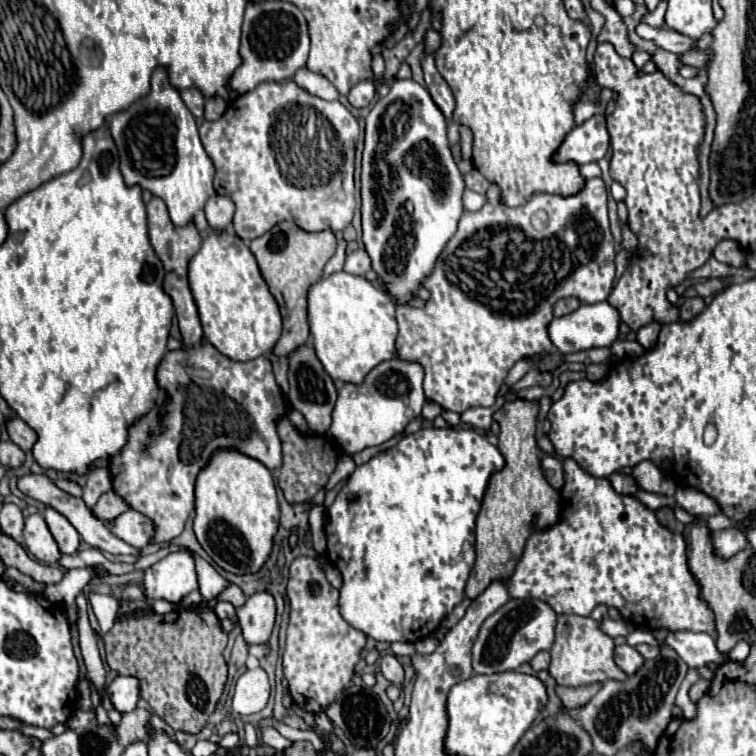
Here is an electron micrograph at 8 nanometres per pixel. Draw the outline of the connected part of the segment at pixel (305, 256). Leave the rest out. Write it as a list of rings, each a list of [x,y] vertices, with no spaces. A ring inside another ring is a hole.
[[[278,222],[278,226],[270,228],[266,234],[254,238],[250,242],[250,250],[256,256],[262,276],[268,282],[284,318],[284,330],[278,344],[274,346],[274,354],[288,356],[308,340],[308,288],[320,280],[324,264],[334,256],[336,236],[332,230],[310,234],[306,230],[298,230],[294,222]]]

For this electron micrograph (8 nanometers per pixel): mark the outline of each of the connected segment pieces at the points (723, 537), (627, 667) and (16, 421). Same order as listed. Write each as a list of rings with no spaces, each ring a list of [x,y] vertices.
[[[736,528],[714,532],[712,540],[714,540],[714,552],[722,558],[730,558],[730,556],[734,556],[736,552],[740,552],[742,548],[748,546],[744,532],[736,530]]]
[[[622,644],[622,646],[616,646],[616,650],[614,650],[614,662],[618,664],[620,670],[624,670],[628,676],[632,676],[642,666],[644,658],[638,654],[636,648]]]
[[[18,416],[8,422],[8,428],[6,428],[6,430],[8,430],[8,434],[10,434],[10,440],[12,440],[14,444],[18,444],[22,450],[32,450],[34,442],[38,440],[36,432],[34,432],[24,420],[20,420]]]

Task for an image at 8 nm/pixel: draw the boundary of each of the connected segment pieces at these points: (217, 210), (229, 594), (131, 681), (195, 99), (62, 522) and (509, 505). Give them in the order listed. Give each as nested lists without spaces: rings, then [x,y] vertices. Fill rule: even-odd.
[[[212,194],[204,206],[204,214],[206,220],[210,224],[210,228],[214,230],[226,230],[232,226],[232,218],[234,218],[234,202],[230,202],[230,198],[220,196],[220,194]]]
[[[232,584],[232,586],[228,586],[228,588],[226,588],[226,590],[224,590],[224,592],[222,592],[222,594],[220,594],[220,596],[216,598],[216,600],[210,600],[210,602],[206,602],[206,604],[214,608],[214,604],[220,601],[231,602],[233,606],[238,608],[242,606],[242,604],[244,604],[246,599],[245,599],[244,592],[242,592],[242,590],[240,590],[240,588],[236,586],[236,584]]]
[[[116,676],[106,690],[118,712],[132,712],[140,700],[140,682],[134,676]]]
[[[186,88],[186,90],[182,90],[180,94],[182,94],[182,100],[186,102],[188,110],[190,110],[196,118],[202,118],[202,114],[204,114],[204,102],[206,102],[204,94],[202,94],[198,88]]]
[[[46,506],[44,510],[44,520],[54,536],[54,540],[60,546],[62,554],[74,554],[78,550],[78,542],[80,542],[80,534],[76,532],[76,528],[54,508]]]
[[[516,398],[506,402],[492,416],[498,426],[498,450],[504,456],[506,464],[502,470],[490,476],[482,510],[476,518],[476,562],[472,574],[466,584],[466,596],[476,598],[492,580],[510,578],[516,562],[524,552],[524,544],[528,536],[534,532],[532,518],[540,516],[540,528],[550,528],[558,522],[560,516],[560,496],[546,482],[540,468],[540,450],[536,444],[536,418],[538,418],[538,402]]]

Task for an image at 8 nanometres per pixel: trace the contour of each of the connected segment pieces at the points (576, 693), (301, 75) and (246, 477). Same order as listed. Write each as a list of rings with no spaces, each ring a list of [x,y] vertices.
[[[602,684],[594,686],[576,686],[576,688],[566,688],[566,692],[560,696],[564,708],[580,708],[590,702],[590,698],[602,688]]]
[[[302,68],[302,70],[298,70],[298,74],[294,74],[294,82],[300,86],[300,88],[304,88],[304,90],[308,90],[310,94],[314,94],[314,96],[320,96],[320,98],[324,98],[324,100],[338,100],[338,90],[334,88],[334,84],[328,80],[328,78],[324,78],[322,74],[314,74],[314,72],[310,72],[308,68]]]
[[[216,450],[196,478],[194,532],[200,546],[228,572],[252,574],[262,568],[278,530],[278,498],[272,472],[238,450]]]

